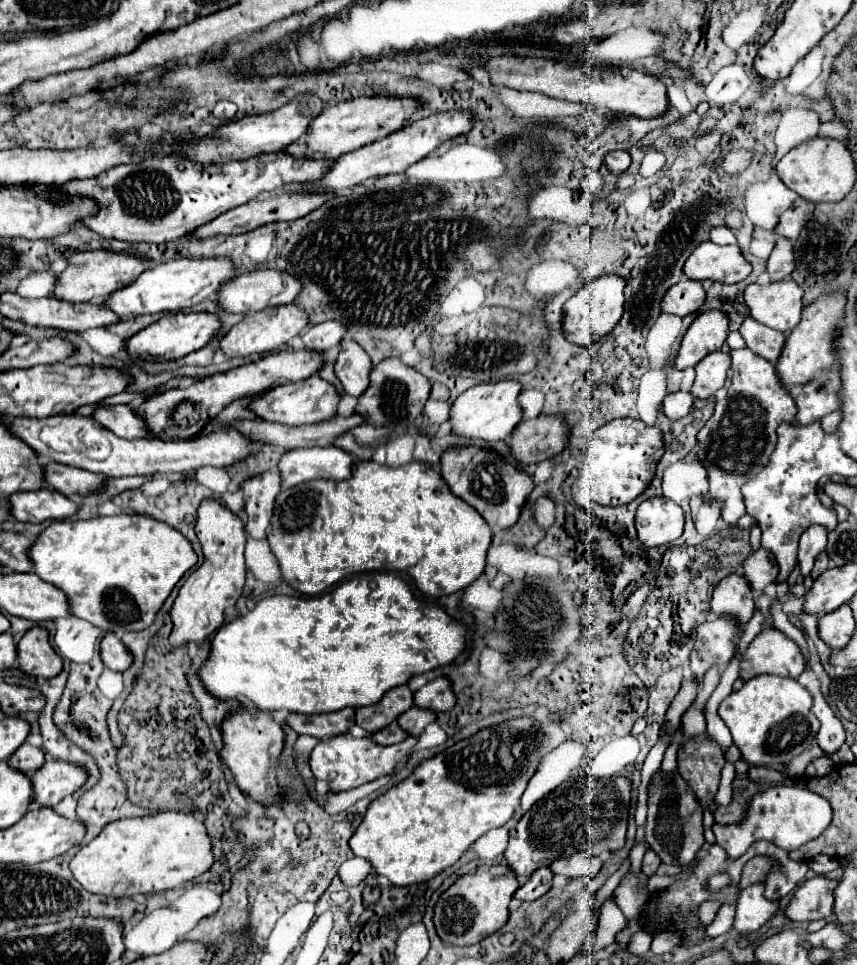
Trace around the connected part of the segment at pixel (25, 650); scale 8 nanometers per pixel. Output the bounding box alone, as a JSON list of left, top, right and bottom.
[18,628,62,678]

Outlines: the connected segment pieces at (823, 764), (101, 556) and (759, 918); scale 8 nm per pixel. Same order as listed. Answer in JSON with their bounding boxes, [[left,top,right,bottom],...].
[[806,756,834,776],[34,516,198,630],[734,882,778,934]]

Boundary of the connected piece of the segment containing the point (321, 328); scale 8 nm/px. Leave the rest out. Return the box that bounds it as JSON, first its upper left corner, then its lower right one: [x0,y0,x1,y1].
[302,320,348,350]

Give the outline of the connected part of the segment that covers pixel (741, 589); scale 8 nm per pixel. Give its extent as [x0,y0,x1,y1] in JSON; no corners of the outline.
[710,574,754,624]

